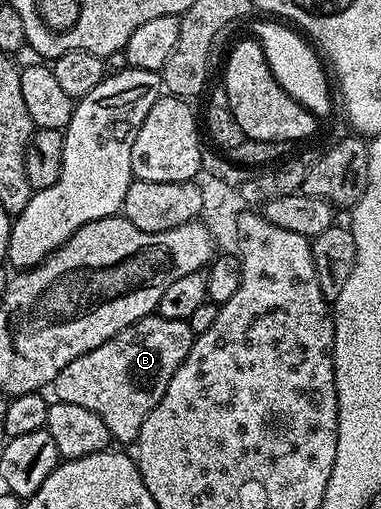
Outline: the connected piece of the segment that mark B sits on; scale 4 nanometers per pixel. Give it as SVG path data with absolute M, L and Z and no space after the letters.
M159 315L144 317L128 325L118 335L114 335L106 343L94 347L94 351L84 353L78 359L66 363L62 371L52 381L51 392L54 391L55 400L62 403L74 403L86 407L86 411L94 411L102 423L106 423L109 434L116 437L122 444L131 446L140 437L142 423L146 423L146 415L154 411L154 407L162 399L174 371L186 359L194 340L194 334L187 321L166 319Z

